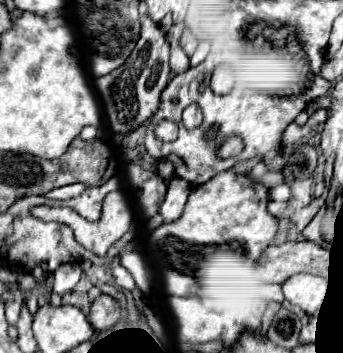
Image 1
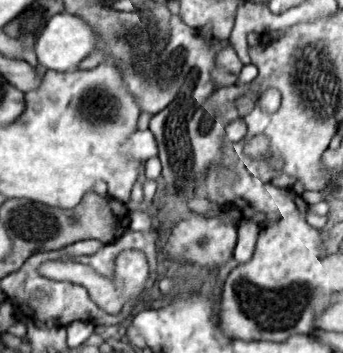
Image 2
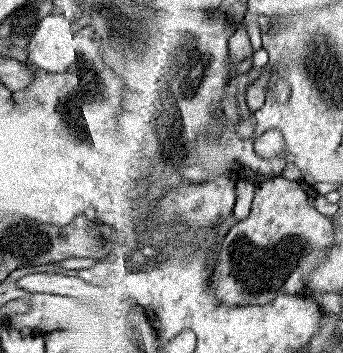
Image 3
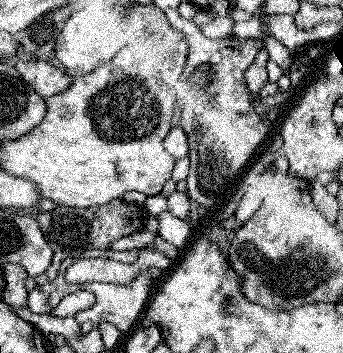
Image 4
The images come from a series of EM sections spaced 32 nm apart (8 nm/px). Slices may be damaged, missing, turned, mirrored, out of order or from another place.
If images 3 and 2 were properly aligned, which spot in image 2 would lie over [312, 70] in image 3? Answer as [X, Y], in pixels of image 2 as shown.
[303, 82]

